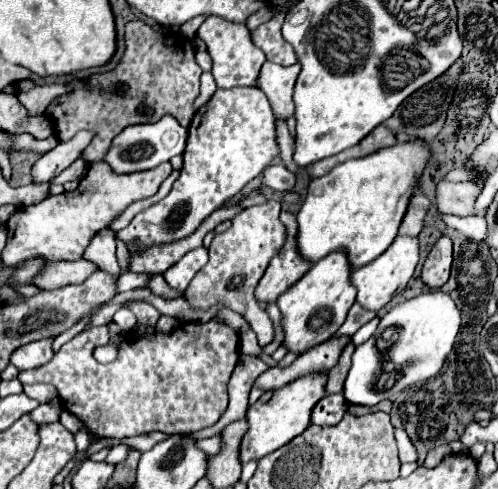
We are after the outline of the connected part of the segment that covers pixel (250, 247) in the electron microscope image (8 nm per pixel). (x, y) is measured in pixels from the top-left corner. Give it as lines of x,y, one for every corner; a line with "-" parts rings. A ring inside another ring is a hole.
268,200
260,206
246,208
234,220
230,230
216,234
210,244
210,258
204,268
192,278
186,288
186,300
194,308
210,308
212,304
226,304
234,312
242,314
255,332
260,346
266,346
274,338
273,324
268,314
258,306
254,298
256,284
260,282
270,258
282,248
286,240
286,228
280,222
280,202

